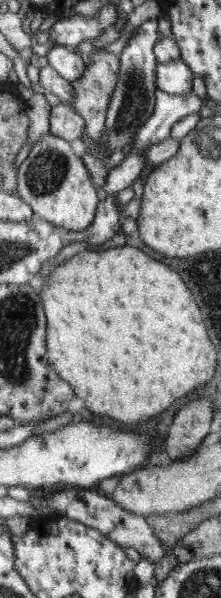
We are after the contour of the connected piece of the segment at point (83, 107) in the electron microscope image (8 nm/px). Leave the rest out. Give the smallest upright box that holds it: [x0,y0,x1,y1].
[72,48,119,140]

